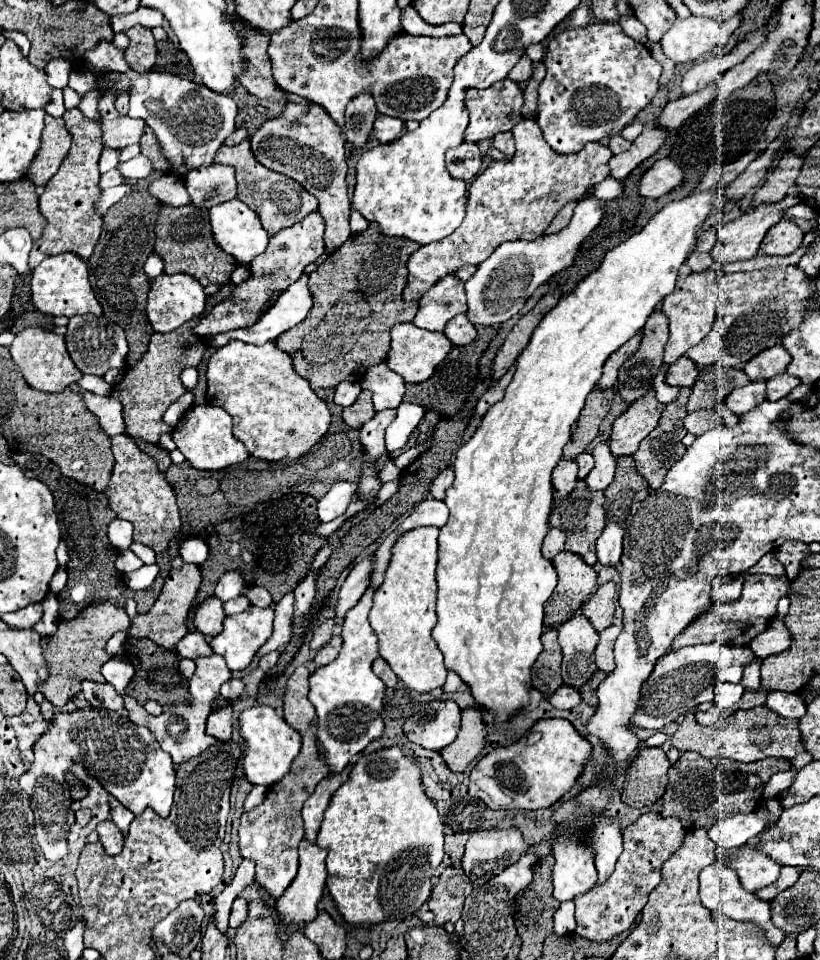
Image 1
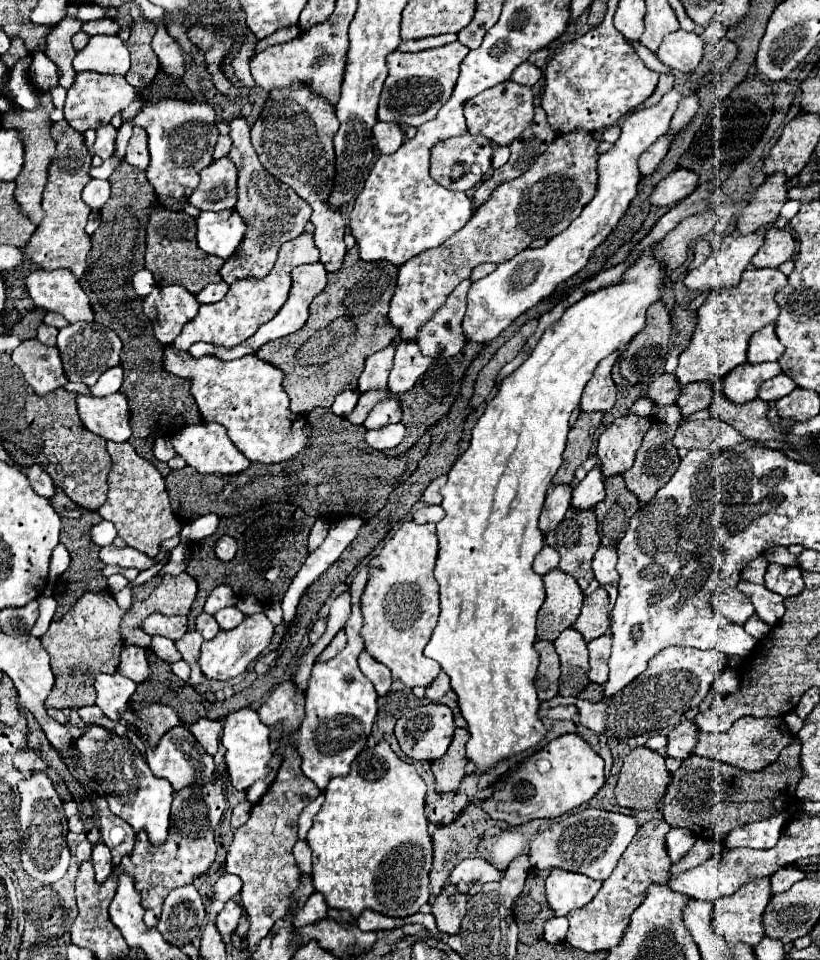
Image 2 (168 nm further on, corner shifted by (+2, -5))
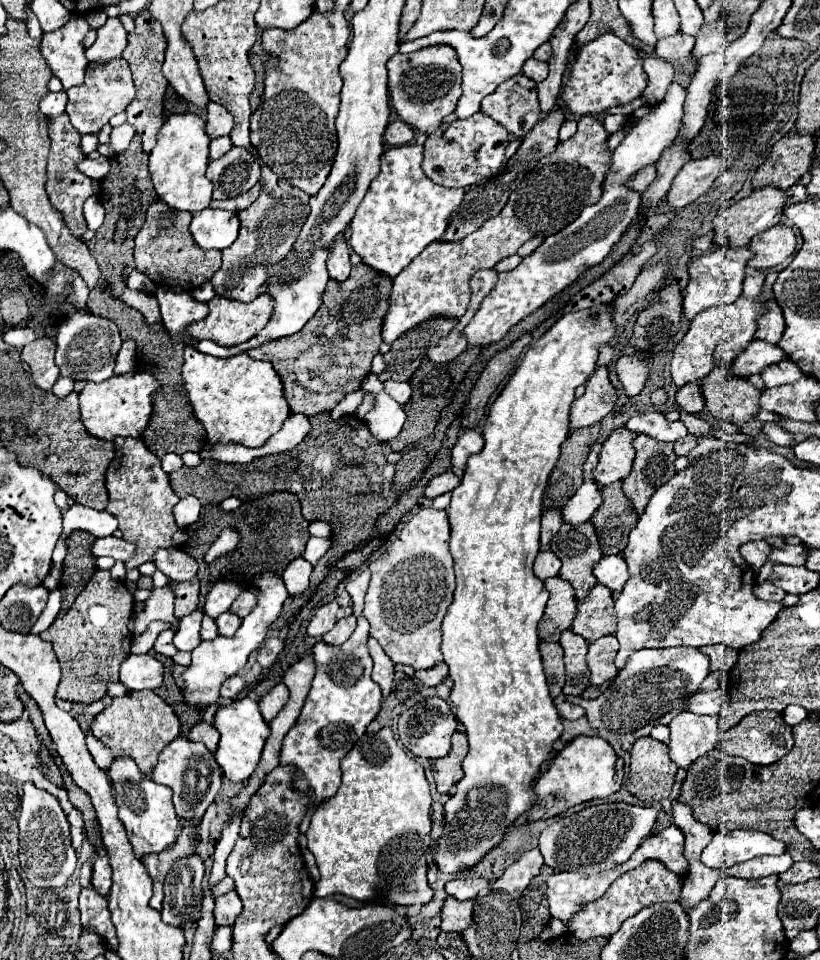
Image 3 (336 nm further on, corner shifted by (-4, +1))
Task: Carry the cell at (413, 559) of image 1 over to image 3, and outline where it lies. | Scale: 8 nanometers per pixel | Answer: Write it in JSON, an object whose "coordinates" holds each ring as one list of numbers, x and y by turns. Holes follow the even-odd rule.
{"coordinates":[[420,508,404,524,386,552,368,566,372,580,366,592,364,616,370,622,370,636,380,642,396,664,410,664,414,670,424,670,442,662,440,628,456,588,448,538,450,524,446,510]]}

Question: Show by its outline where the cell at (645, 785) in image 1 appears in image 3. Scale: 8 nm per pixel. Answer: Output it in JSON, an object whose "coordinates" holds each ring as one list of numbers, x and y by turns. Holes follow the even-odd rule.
{"coordinates":[[650,736,638,738,630,756,626,788,642,802,658,802,670,796,678,766,668,756,668,746]]}

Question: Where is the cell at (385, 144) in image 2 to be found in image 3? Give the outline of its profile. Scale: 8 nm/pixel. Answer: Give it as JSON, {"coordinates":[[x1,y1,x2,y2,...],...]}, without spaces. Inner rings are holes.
{"coordinates":[[394,120,388,124,384,140,388,146,404,146,414,140,414,128,402,120]]}

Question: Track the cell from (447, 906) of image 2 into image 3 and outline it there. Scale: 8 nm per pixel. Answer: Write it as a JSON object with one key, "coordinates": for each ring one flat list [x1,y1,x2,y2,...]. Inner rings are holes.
{"coordinates":[[446,898,444,908,440,912,442,918,442,930,444,932,464,932,472,924,472,900,460,902,456,898]]}

